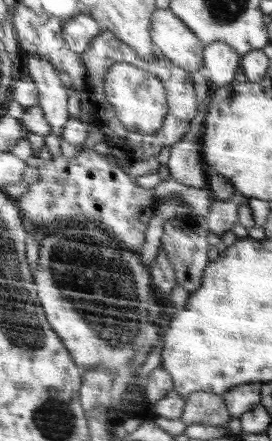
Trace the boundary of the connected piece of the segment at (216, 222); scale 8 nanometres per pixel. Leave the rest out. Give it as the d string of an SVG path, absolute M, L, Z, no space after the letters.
M235 192L234 197L227 200L213 199L209 212L205 217L205 227L219 238L237 223L238 210L242 202L246 201L242 192Z

